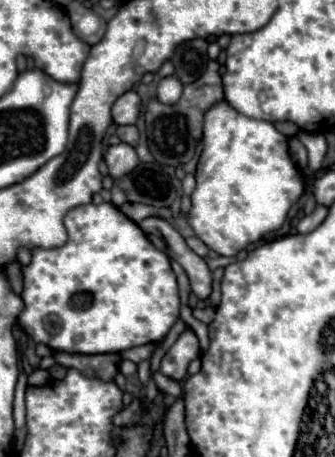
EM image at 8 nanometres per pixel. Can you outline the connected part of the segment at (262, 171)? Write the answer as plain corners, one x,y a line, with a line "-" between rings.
219,101
213,109
209,109
209,113
205,113
203,153
195,179
197,187
191,195
193,207
187,221
209,249
225,257
237,255
249,243
257,243
263,235
281,229
291,207
299,201
305,189
303,177
289,155
287,137
269,121
257,121
237,113
227,101

